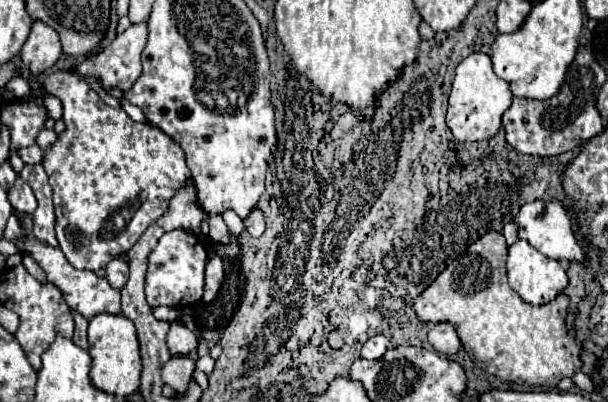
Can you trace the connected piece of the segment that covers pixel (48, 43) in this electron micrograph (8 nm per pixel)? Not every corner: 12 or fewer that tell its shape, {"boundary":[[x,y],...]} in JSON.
{"boundary":[[36,20],[20,56],[42,76],[62,56],[58,32]]}

